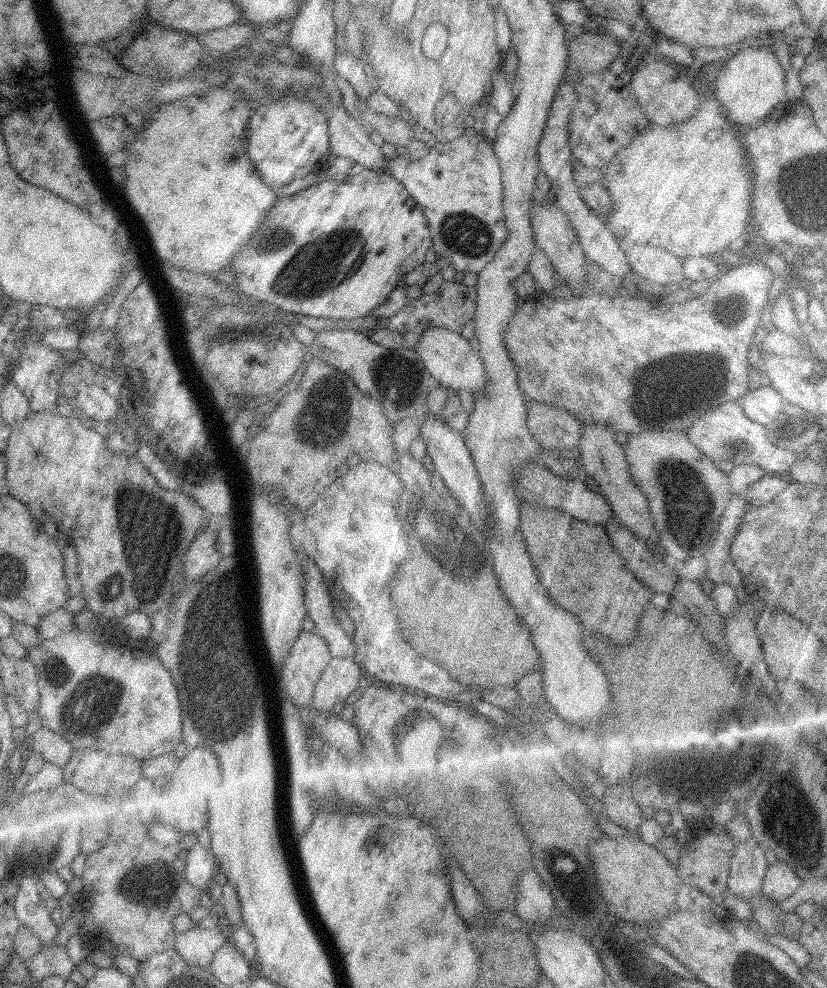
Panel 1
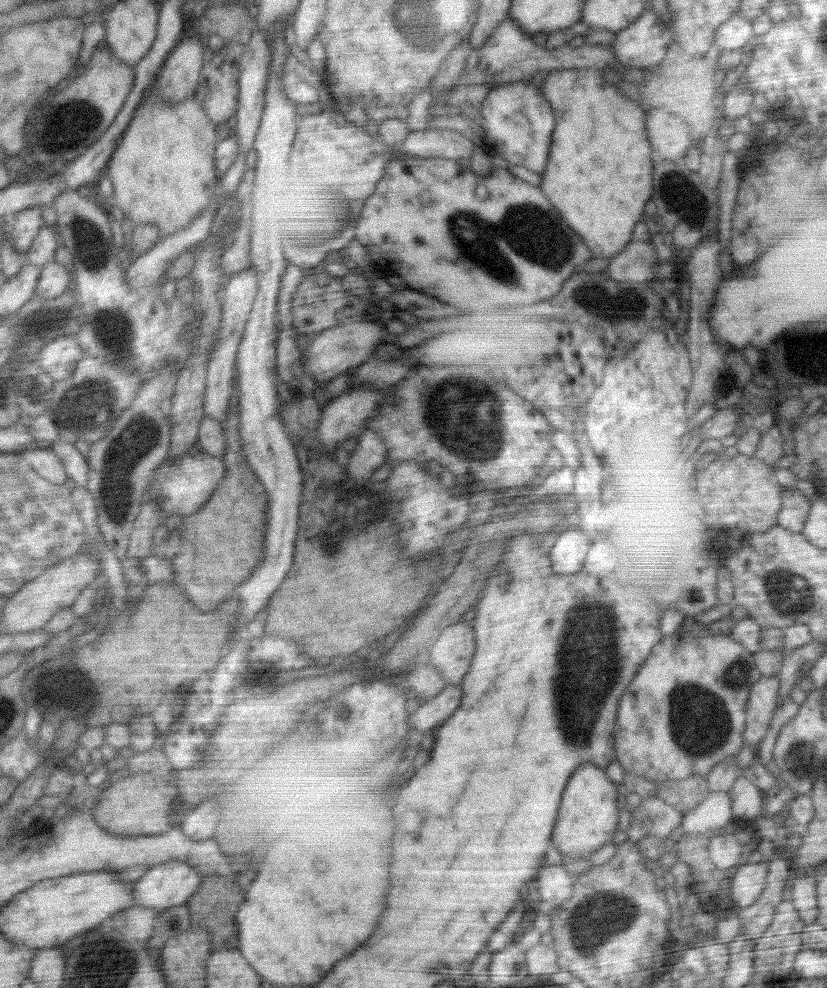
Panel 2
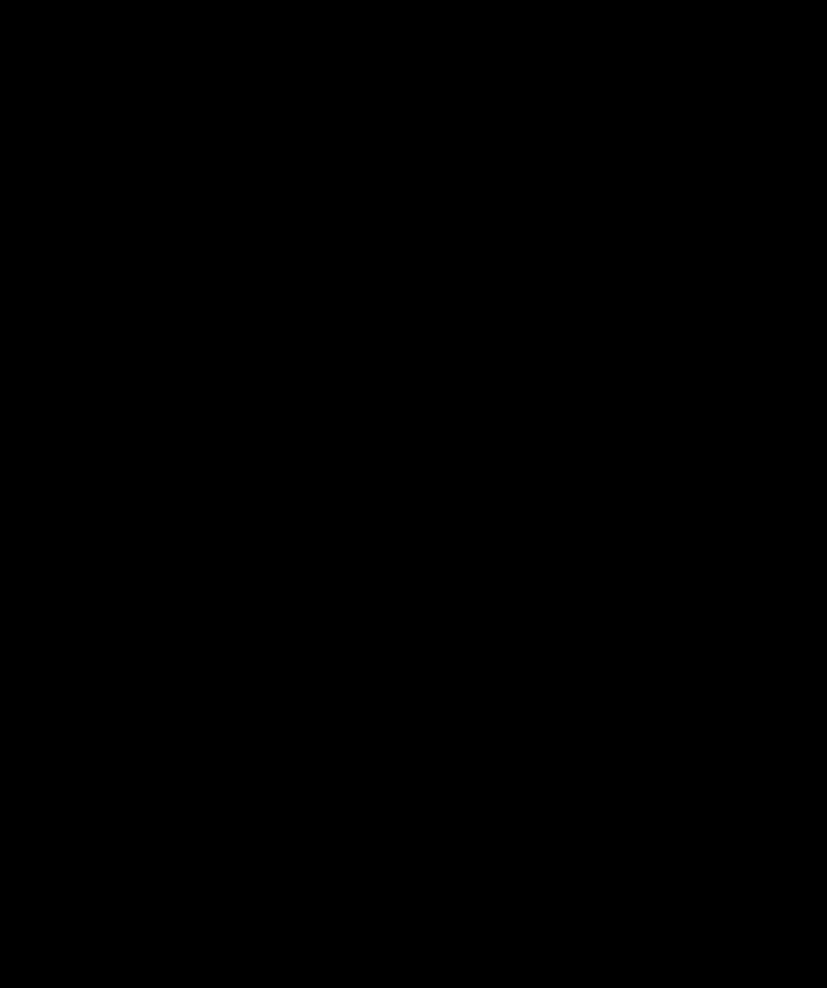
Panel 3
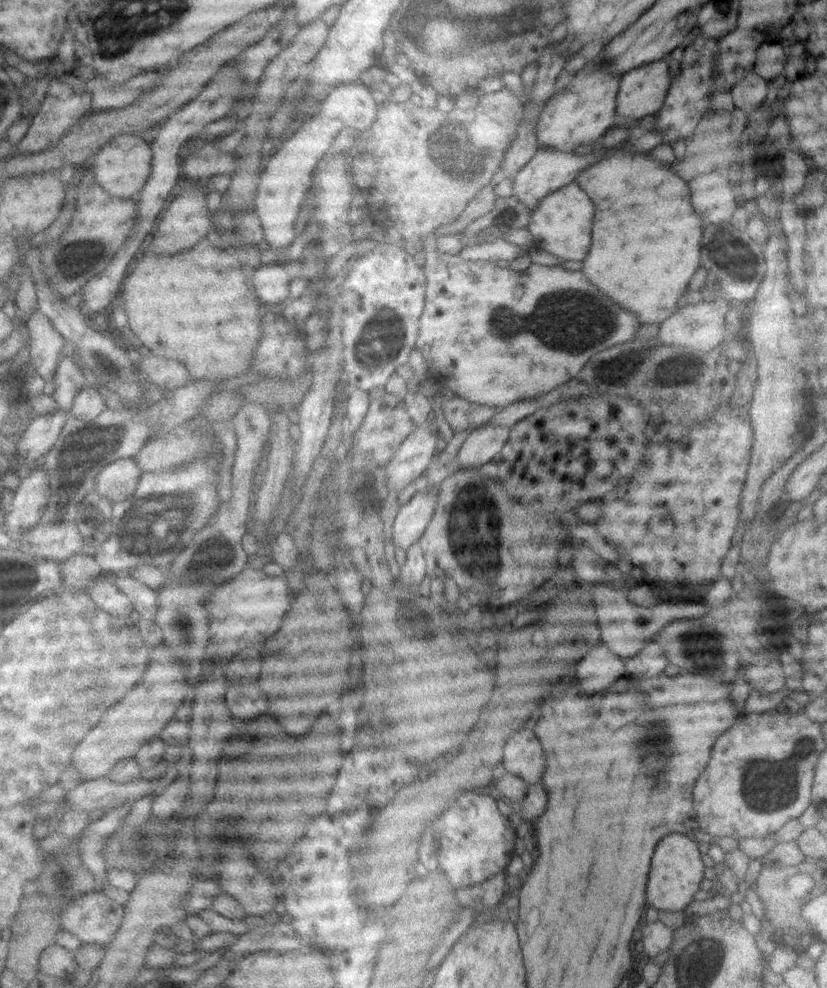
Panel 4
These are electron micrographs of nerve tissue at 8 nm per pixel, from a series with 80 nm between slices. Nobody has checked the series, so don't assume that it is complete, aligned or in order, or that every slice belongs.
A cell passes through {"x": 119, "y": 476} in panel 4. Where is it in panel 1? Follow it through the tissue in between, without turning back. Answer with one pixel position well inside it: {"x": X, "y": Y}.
{"x": 758, "y": 405}

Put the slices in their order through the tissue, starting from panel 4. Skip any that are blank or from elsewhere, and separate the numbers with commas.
4, 2, 1

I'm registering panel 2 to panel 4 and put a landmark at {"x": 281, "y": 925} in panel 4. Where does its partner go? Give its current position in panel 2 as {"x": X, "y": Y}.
{"x": 160, "y": 755}

